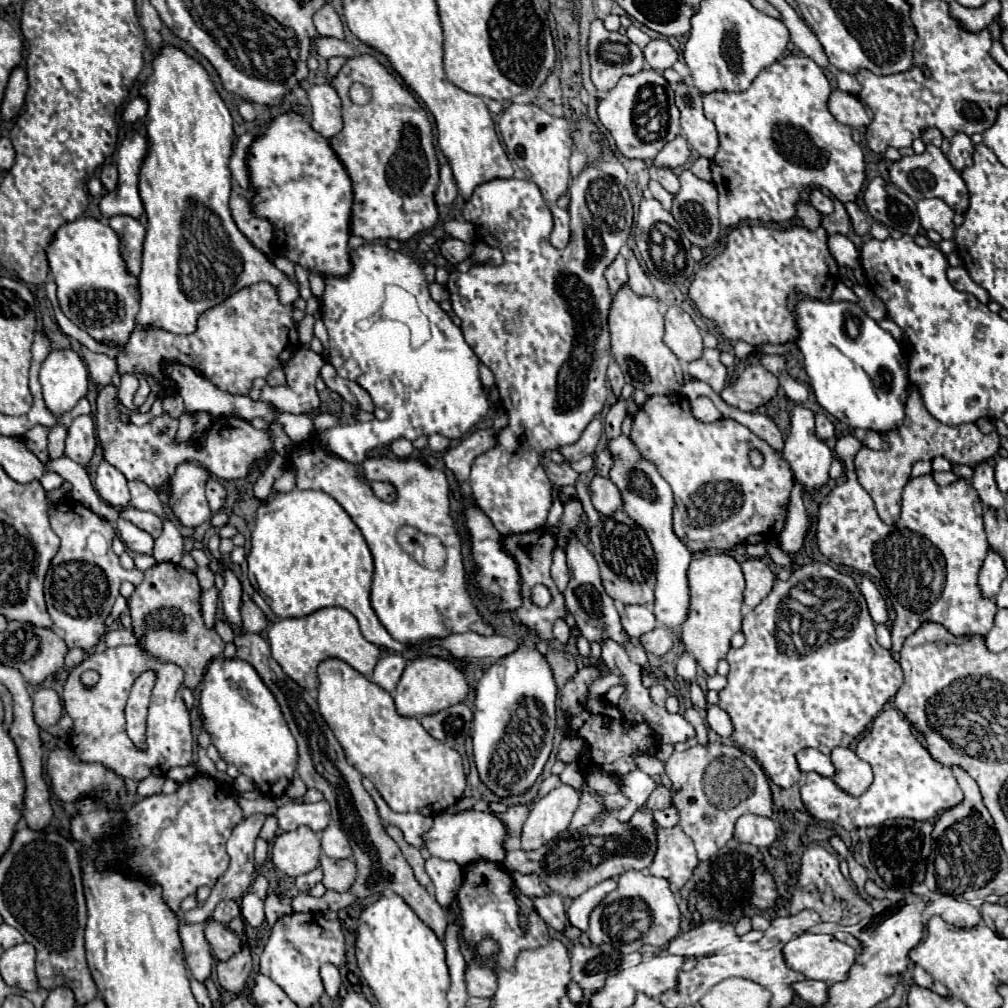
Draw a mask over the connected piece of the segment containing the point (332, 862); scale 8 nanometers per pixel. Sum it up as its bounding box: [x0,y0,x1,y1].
[321,854,357,892]

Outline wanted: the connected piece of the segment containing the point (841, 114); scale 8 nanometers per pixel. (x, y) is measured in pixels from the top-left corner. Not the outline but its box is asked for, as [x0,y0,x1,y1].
[829,90,873,128]

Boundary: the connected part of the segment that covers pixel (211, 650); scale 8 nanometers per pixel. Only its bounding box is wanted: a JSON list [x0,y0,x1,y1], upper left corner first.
[127,562,225,692]

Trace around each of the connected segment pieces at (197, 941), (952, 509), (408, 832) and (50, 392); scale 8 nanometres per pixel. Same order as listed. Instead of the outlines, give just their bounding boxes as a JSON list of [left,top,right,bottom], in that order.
[[179,922,213,982],[817,436,997,652],[363,778,431,848],[39,350,89,418]]

